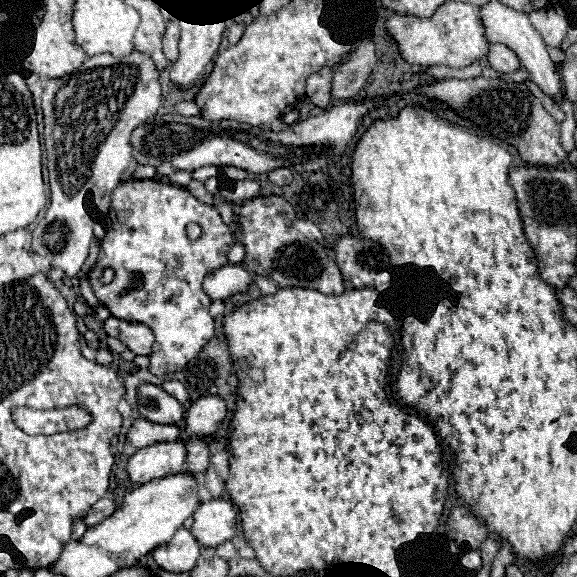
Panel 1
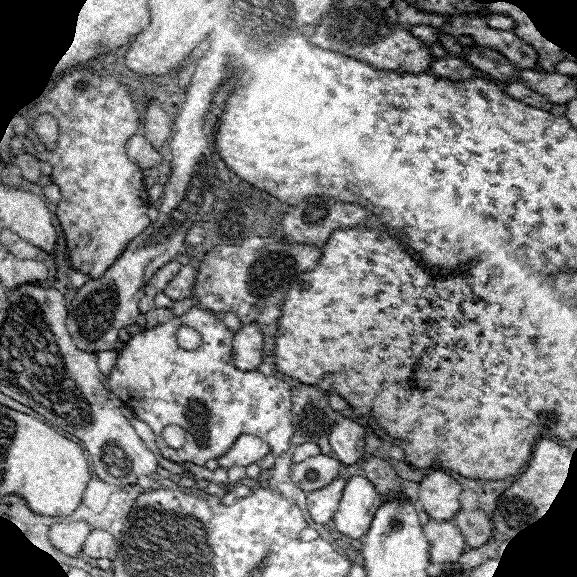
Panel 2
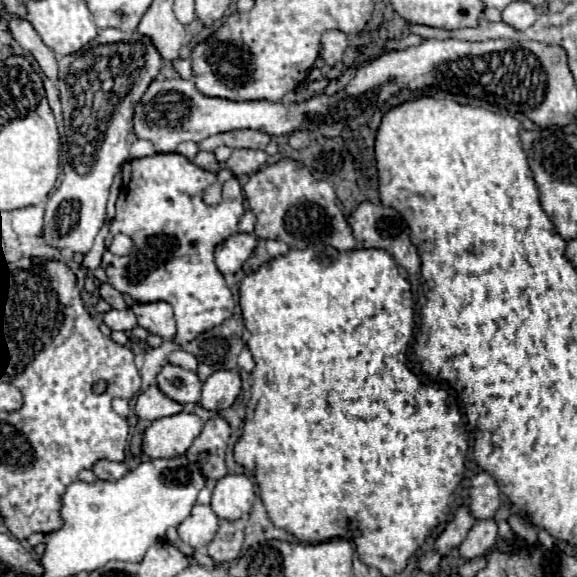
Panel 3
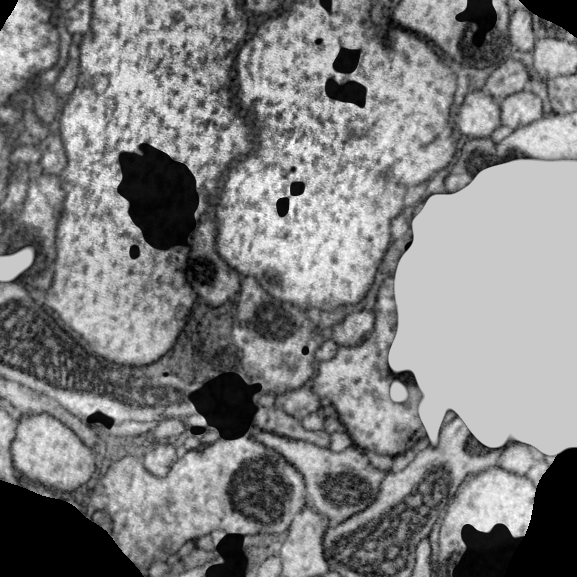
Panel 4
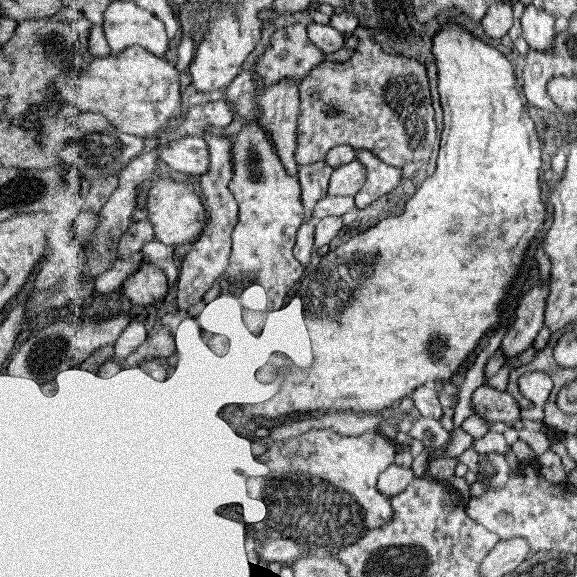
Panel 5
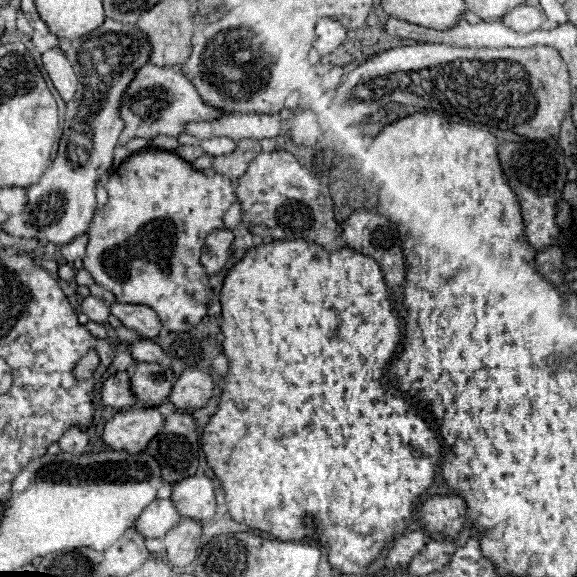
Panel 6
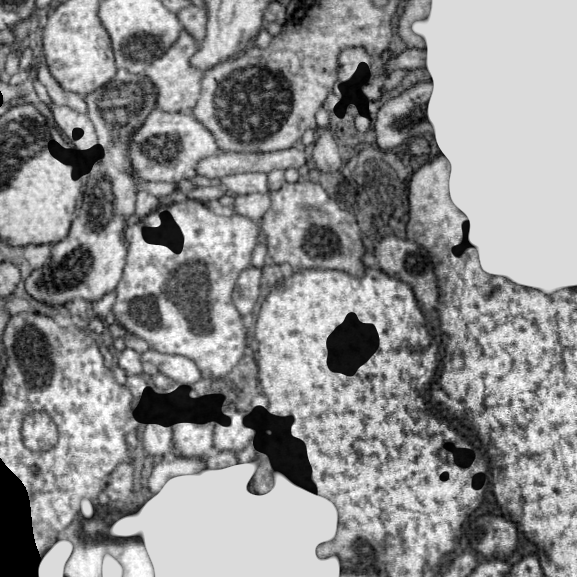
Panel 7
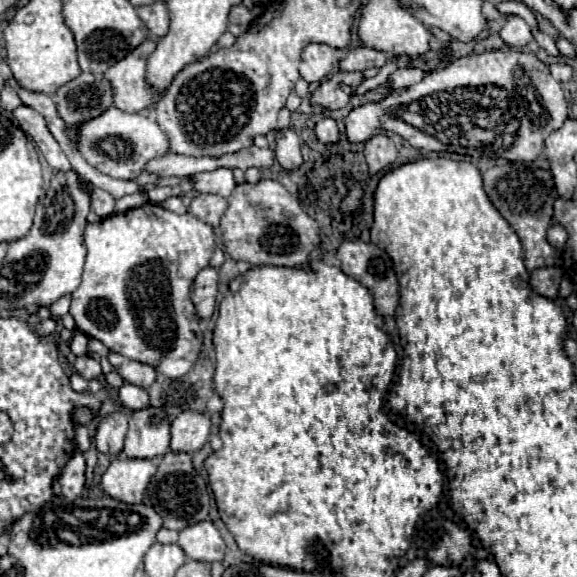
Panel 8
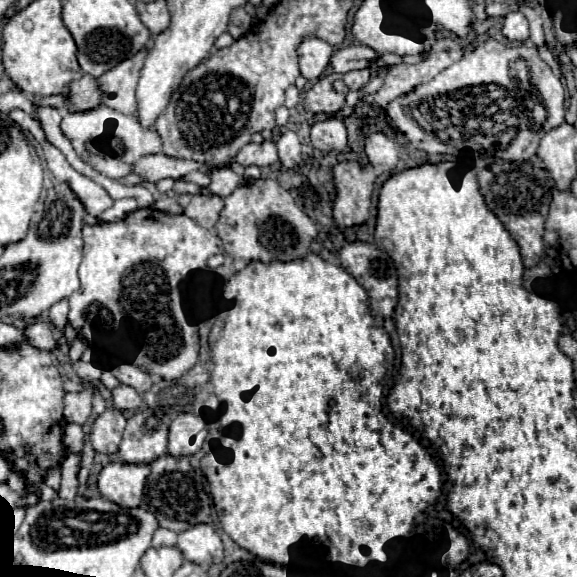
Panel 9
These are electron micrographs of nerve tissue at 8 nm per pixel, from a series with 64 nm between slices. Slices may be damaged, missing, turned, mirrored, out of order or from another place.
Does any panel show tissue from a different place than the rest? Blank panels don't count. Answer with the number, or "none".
5

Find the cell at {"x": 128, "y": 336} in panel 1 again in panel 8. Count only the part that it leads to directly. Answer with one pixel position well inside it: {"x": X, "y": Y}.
{"x": 131, "y": 372}

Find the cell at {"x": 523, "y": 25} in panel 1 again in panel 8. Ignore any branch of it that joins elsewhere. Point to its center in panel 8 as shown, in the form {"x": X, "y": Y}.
{"x": 439, "y": 0}

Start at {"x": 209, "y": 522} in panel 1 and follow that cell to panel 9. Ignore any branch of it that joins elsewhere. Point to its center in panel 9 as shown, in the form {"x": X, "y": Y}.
{"x": 200, "y": 545}

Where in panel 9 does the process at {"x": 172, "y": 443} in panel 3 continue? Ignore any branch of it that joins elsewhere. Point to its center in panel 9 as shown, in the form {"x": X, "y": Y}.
{"x": 123, "y": 484}

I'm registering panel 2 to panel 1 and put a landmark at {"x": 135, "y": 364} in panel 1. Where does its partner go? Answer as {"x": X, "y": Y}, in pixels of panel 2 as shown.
{"x": 264, "y": 464}

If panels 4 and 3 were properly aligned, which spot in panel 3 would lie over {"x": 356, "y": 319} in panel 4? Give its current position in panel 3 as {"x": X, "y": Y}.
{"x": 233, "y": 263}

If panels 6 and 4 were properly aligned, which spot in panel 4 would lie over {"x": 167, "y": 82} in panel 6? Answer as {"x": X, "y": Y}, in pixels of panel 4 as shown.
{"x": 331, "y": 501}

